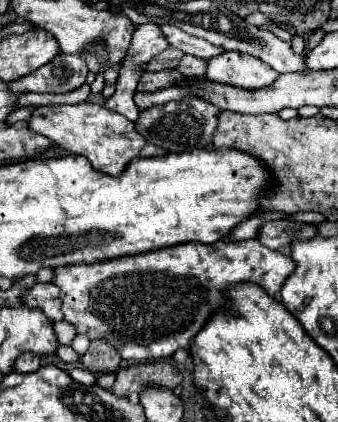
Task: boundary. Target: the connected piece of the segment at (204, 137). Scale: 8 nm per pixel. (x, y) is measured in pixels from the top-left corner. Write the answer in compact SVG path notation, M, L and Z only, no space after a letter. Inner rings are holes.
M189 97L181 101L169 101L163 105L153 105L141 111L139 119L135 121L135 127L139 129L139 133L143 133L143 137L147 137L149 143L175 153L193 151L193 149L213 149L211 137L213 137L213 131L217 129L219 113L221 109L215 107L213 103L205 99L201 101L199 97Z

